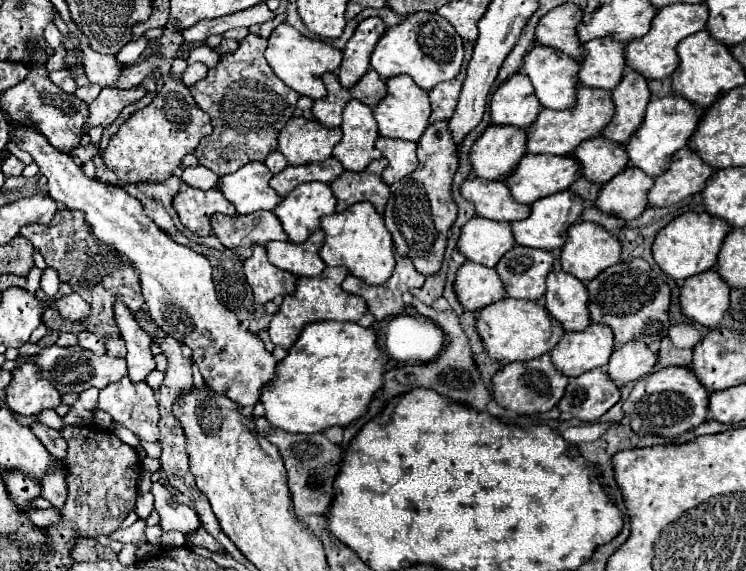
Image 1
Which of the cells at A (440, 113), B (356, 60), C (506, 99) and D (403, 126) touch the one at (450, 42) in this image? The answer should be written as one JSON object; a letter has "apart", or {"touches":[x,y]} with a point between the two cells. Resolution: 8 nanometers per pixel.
{"A":{"touches":[439,83]},"B":{"touches":[374,47]},"C":"apart","D":{"touches":[409,77]}}

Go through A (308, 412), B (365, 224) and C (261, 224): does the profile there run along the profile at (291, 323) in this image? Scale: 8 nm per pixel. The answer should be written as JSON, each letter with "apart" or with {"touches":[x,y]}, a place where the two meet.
{"A":{"touches":[320,321]},"B":{"touches":[340,266]},"C":"apart"}

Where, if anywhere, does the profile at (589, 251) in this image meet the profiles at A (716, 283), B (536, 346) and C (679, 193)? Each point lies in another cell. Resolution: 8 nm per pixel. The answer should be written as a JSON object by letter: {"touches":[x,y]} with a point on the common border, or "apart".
{"A":"apart","B":"apart","C":"apart"}

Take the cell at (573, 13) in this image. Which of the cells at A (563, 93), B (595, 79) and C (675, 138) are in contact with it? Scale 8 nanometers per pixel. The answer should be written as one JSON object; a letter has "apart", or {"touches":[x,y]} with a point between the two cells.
{"A":{"touches":[557,51]},"B":{"touches":[584,51]},"C":"apart"}

